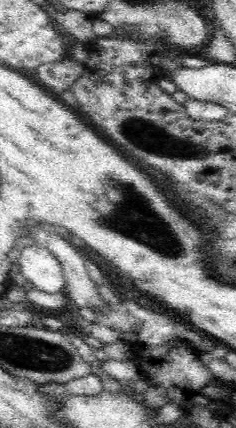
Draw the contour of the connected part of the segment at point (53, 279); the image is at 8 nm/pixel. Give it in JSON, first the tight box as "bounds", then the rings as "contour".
{"bounds":[20,243,65,293],"contour":[[[35,243],[21,249],[20,272],[27,281],[45,293],[63,292],[65,276],[61,263],[49,249]]]}

